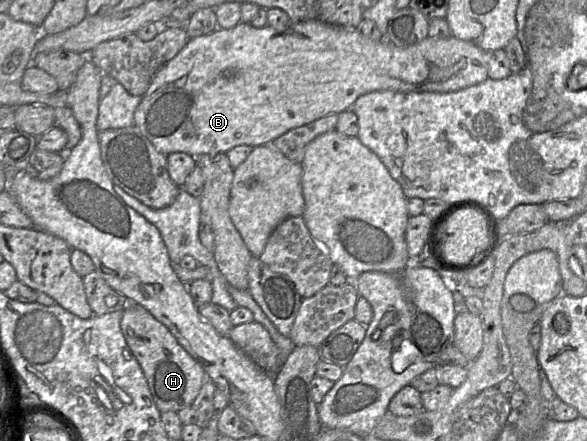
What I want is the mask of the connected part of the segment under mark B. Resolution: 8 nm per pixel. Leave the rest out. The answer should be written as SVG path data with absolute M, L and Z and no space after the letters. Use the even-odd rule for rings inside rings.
M318 20L291 22L283 29L275 29L269 25L263 28L256 28L250 23L240 22L231 29L217 29L210 34L189 39L184 48L155 74L134 113L134 125L151 141L157 151L165 155L185 152L194 157L200 157L205 154L227 153L239 145L250 145L253 147L270 145L275 139L293 128L309 124L329 114L339 114L352 109L357 98L369 92L391 90L398 92L448 93L471 87L486 79L488 79L488 67L485 51L470 42L460 40L454 36L447 38L431 38L428 36L415 45L397 47L385 41L385 39L383 41L372 40L363 35L358 28L331 25Z

